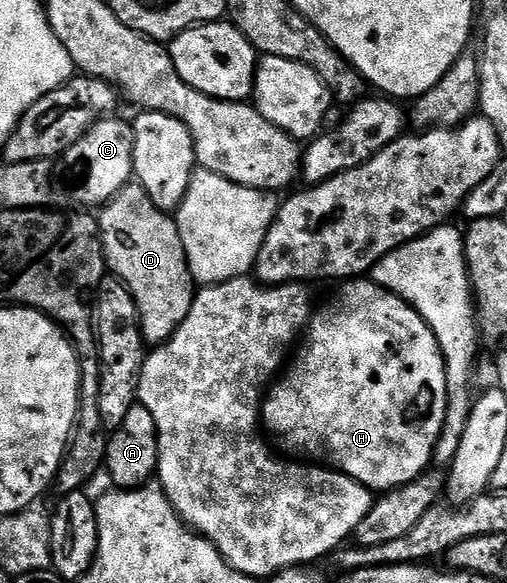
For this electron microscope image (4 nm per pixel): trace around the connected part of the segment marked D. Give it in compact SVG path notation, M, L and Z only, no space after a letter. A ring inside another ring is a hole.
M130 182L98 212L100 243L111 275L130 290L140 315L140 333L152 346L163 346L186 322L194 299L194 281L188 268L175 219L159 212L146 190Z

